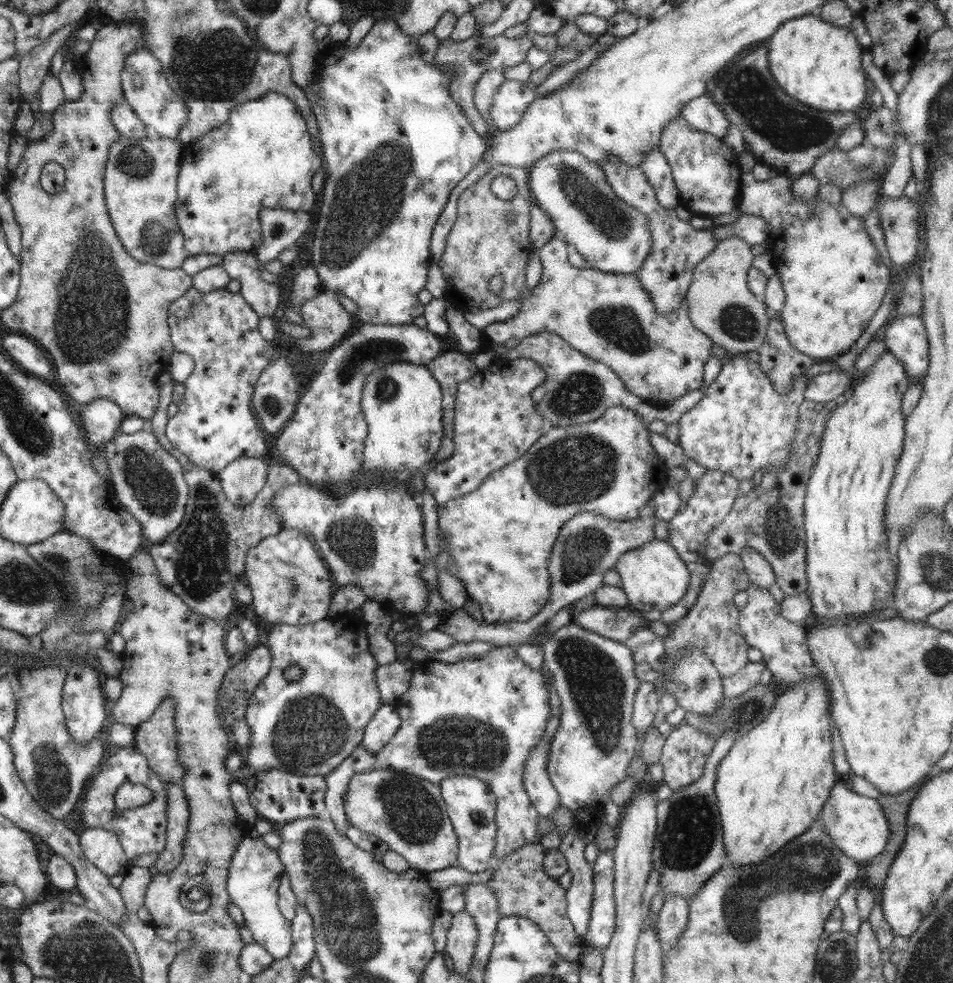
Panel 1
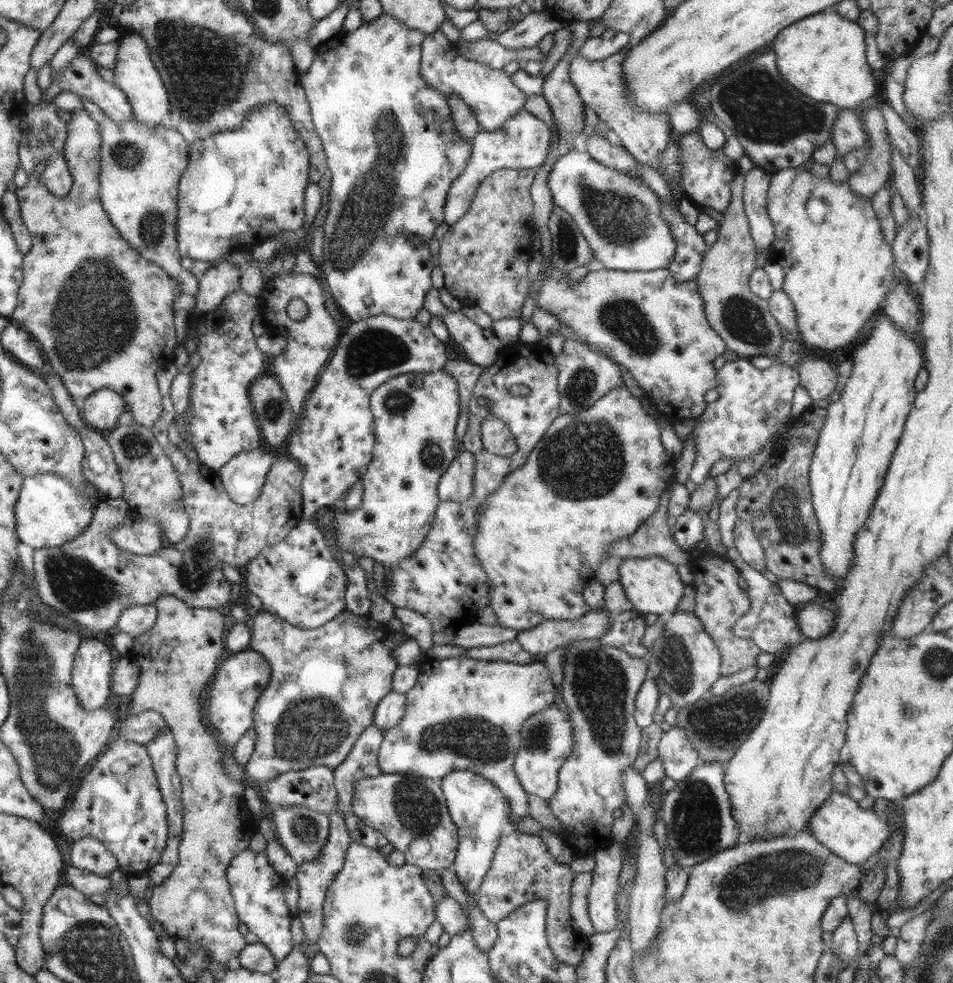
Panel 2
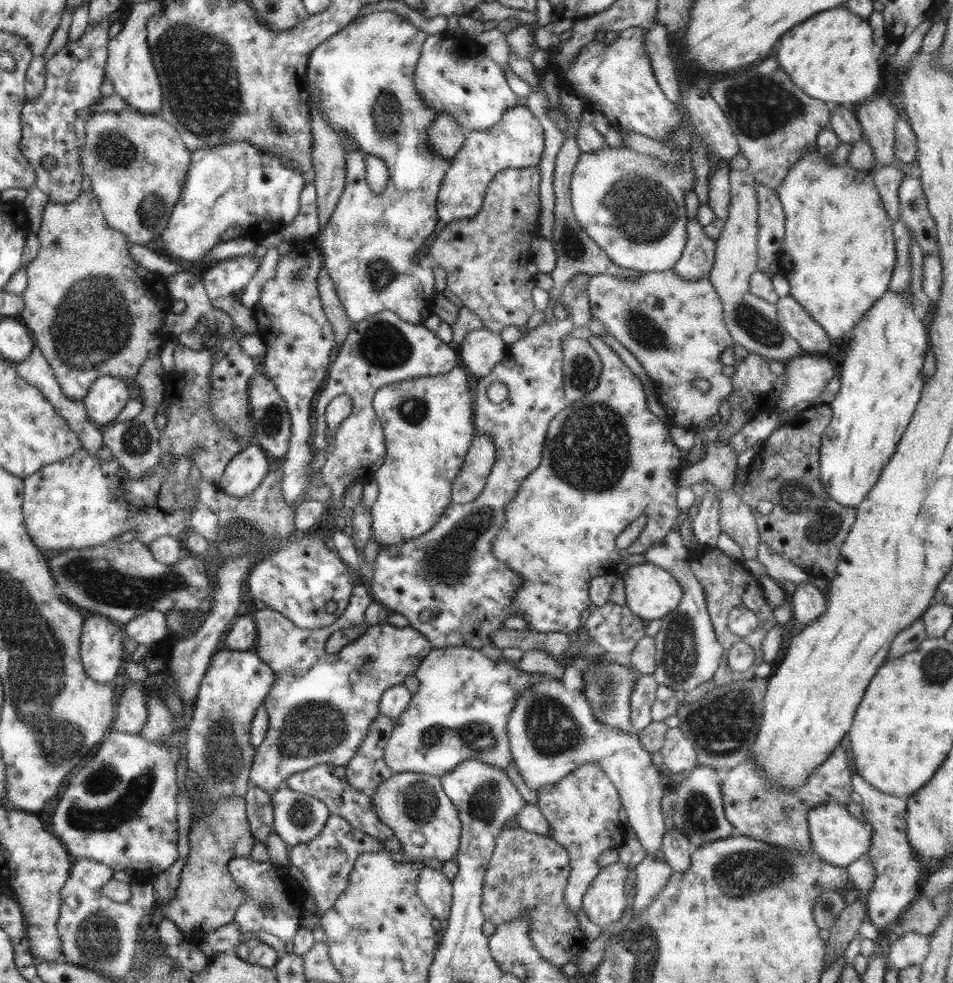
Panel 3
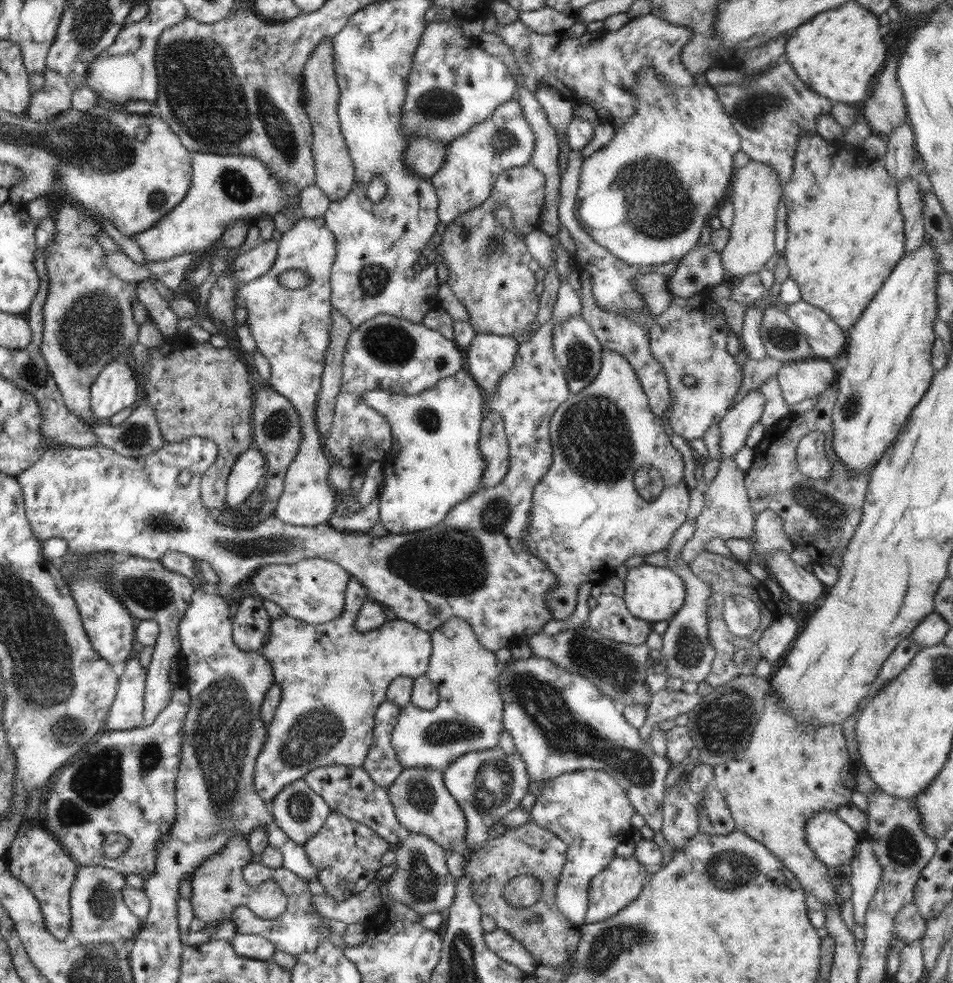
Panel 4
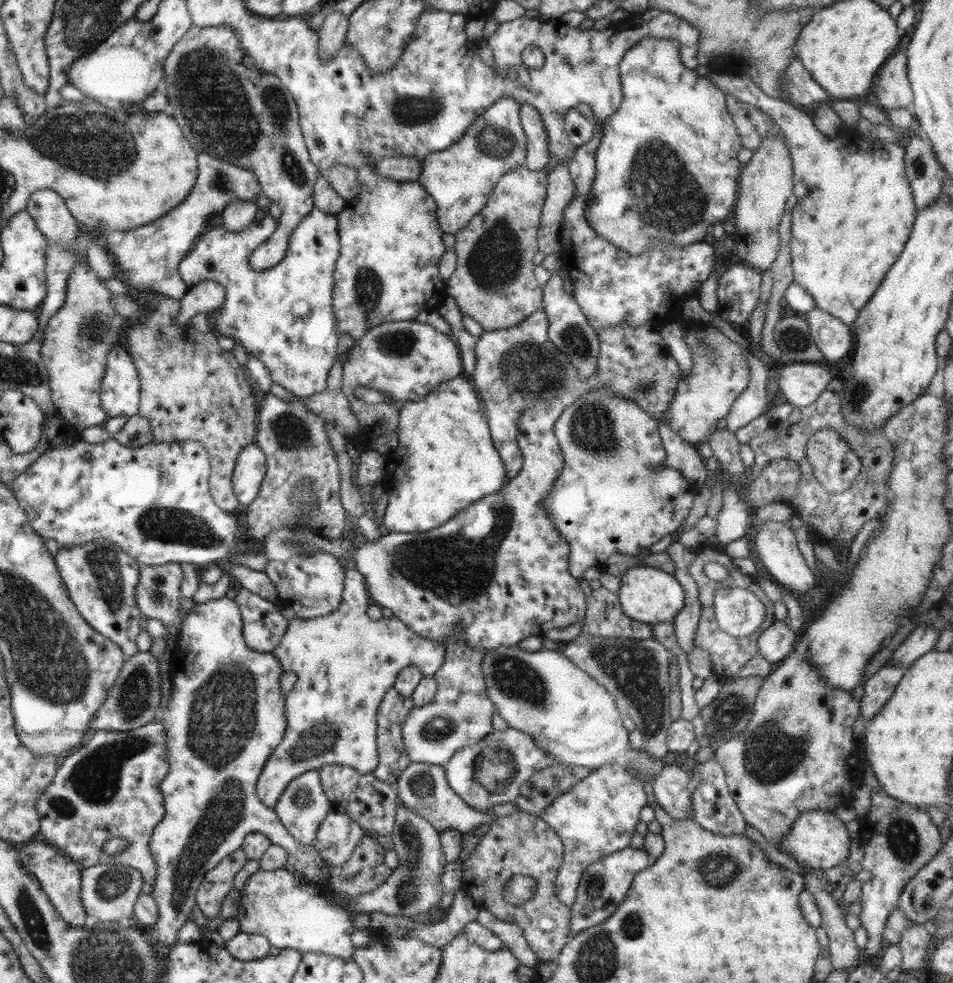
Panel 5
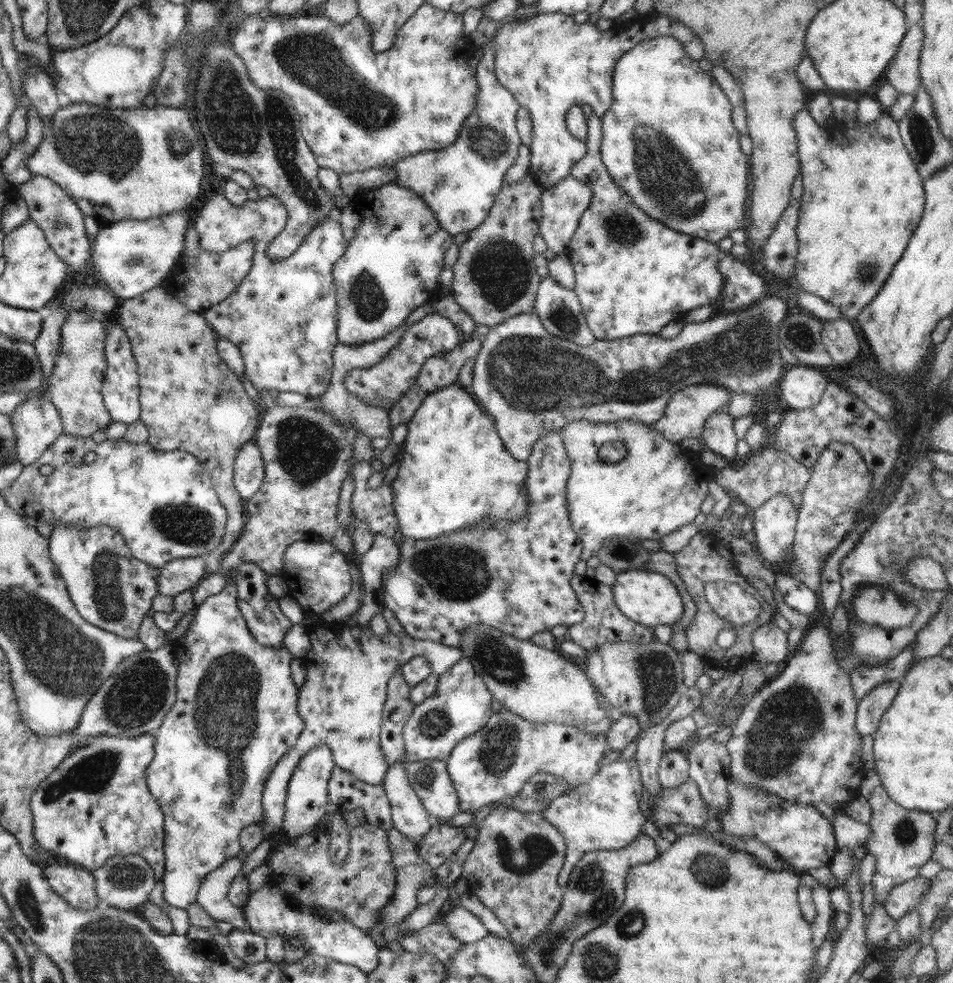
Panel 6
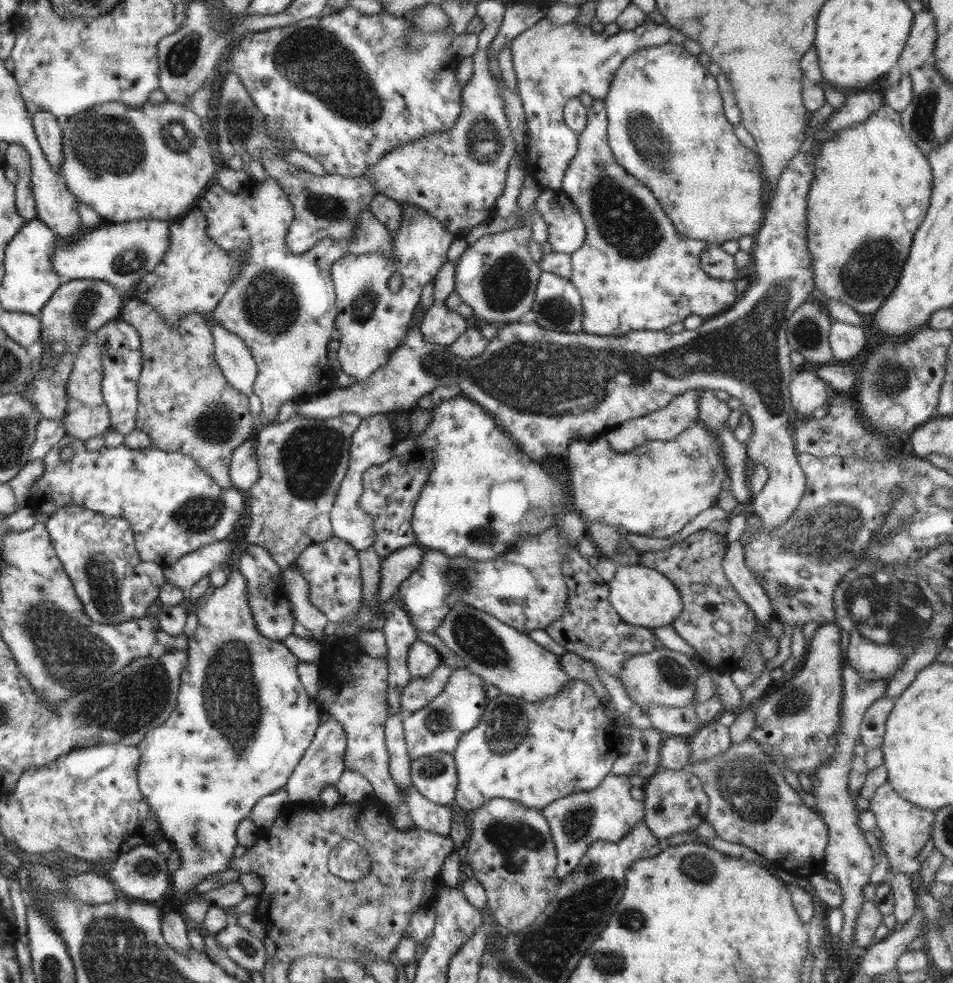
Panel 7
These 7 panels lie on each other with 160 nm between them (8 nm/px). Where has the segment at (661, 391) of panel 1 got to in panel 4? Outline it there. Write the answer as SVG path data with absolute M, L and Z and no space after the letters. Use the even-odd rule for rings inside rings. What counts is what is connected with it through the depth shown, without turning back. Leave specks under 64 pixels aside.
M702 291L690 298L672 295L668 308L656 315L656 318L651 317L649 309L626 311L625 316L647 328L650 352L666 371L671 400L669 423L672 430L687 442L701 438L706 429L717 426L728 412L728 406L744 380L740 365L726 351L729 326L723 309L712 301L710 291ZM686 375L693 376L697 385L684 385L682 379Z

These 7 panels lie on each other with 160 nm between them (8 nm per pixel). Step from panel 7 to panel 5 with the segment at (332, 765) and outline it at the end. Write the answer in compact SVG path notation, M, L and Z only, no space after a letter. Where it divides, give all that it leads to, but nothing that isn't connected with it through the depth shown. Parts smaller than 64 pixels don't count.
M319 769L309 770L298 778L291 780L280 795L274 809L280 822L298 844L311 845L315 841L319 826L323 823L328 811L332 810L332 803L324 794L320 782Z

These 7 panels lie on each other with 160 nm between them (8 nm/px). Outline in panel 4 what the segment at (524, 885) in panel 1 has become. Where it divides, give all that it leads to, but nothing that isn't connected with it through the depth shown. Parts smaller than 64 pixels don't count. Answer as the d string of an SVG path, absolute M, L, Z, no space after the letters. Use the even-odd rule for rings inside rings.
M530 821L517 827L508 827L504 834L489 838L482 848L473 852L472 857L467 861L465 874L471 878L473 897L478 903L483 915L494 918L497 927L508 931L516 940L519 940L523 947L537 960L538 965L556 966L570 960L576 952L580 942L580 926L570 922L556 904L556 887L566 864L566 843L560 840L552 831ZM520 875L534 875L543 886L540 898L536 904L526 908L514 908L503 898L504 887L512 878Z

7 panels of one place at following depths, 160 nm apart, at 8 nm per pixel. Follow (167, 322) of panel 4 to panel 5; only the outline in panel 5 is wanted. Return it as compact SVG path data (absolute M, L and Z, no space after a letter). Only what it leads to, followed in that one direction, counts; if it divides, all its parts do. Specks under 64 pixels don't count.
M202 277L198 283L190 285L186 294L179 299L181 309L177 322L189 322L194 315L215 312L225 303L225 295L225 288L219 282Z

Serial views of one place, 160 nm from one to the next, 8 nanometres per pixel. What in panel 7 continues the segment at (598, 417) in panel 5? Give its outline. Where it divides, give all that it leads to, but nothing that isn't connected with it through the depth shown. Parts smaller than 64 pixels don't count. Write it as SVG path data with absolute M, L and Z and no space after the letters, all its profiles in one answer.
M697 420L682 434L668 441L646 441L630 452L616 452L604 438L588 440L576 437L567 446L563 455L564 466L568 470L570 505L586 522L604 522L608 526L622 526L628 532L665 539L679 533L702 511L717 506L718 494L722 492L724 468L718 453L722 452L718 436Z

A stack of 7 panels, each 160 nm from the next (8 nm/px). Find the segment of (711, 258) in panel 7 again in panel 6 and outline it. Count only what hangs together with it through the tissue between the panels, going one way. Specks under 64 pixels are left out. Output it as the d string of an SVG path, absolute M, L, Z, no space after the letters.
M723 254L719 269L724 277L723 304L725 310L716 310L718 316L748 307L765 295L764 279L730 254Z

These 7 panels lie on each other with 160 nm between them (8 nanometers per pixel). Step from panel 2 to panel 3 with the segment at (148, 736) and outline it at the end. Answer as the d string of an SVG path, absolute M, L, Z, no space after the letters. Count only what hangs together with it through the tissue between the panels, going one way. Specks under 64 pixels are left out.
M136 682L128 684L122 693L120 703L116 705L112 730L140 735L148 717L146 705L143 685Z

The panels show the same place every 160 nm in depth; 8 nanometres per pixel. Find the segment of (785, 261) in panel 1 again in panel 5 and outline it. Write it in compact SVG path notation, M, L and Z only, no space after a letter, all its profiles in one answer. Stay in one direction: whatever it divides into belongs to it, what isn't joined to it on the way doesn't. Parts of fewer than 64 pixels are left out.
M717 68L710 70L708 77L725 95L730 94L738 102L752 107L753 111L770 117L784 134L792 157L793 192L796 196L796 205L791 212L789 243L793 282L809 291L816 307L848 326L853 324L900 256L914 226L917 211L912 189L906 179L904 147L882 140L866 142L858 138L854 148L852 132L844 138L829 139L816 129L809 112L780 99L770 98L748 75L734 75Z

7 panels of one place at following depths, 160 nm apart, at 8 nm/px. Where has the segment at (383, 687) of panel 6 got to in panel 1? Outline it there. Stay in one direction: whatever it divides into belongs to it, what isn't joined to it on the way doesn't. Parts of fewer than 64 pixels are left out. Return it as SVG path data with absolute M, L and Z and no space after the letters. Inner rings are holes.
M347 614L312 624L273 625L266 639L266 648L272 654L272 668L252 691L245 713L251 732L247 764L252 771L276 769L296 776L319 774L325 777L363 742L366 725L382 705L375 679L378 664L369 650L365 623L363 618ZM292 664L304 670L298 681L284 677L284 669Z

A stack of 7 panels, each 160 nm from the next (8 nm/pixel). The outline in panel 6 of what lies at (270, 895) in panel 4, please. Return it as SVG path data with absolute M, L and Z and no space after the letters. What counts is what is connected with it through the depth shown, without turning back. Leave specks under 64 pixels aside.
M234 857L209 872L197 892L197 903L216 921L230 922L234 929L248 930L243 907L234 906L227 895L231 882L242 873L242 865L243 861Z

